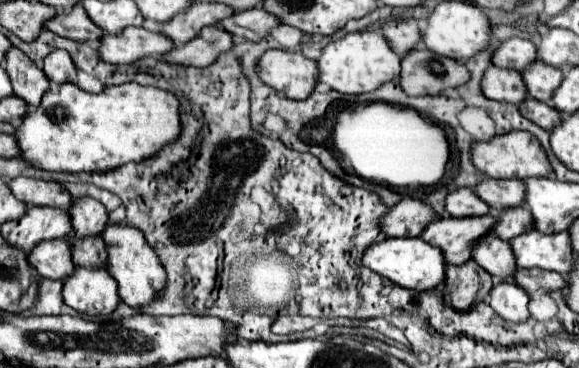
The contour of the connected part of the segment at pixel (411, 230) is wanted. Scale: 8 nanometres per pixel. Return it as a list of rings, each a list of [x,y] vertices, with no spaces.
[[[403,198],[397,202],[381,220],[381,232],[387,238],[403,238],[403,236],[419,236],[419,230],[433,220],[433,210],[421,200]]]

